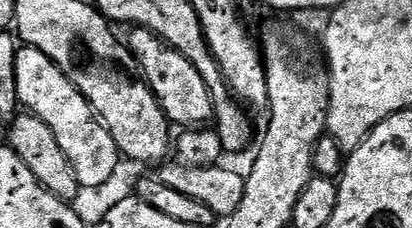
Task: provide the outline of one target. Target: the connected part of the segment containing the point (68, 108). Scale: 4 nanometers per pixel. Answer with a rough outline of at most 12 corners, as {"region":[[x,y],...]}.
{"region":[[20,45],[17,96],[49,124],[84,191],[121,155],[45,52]]}

